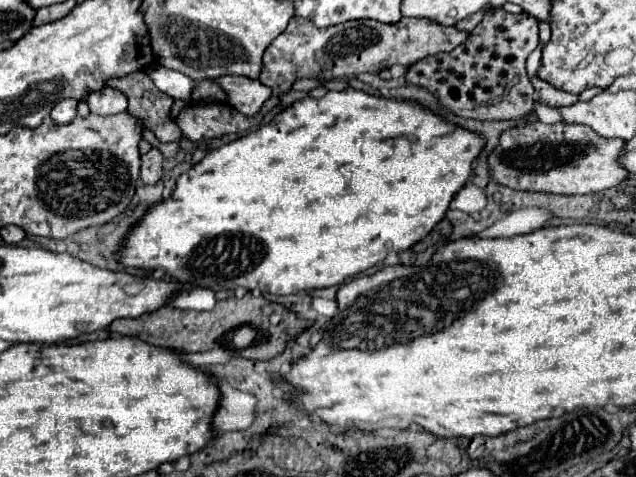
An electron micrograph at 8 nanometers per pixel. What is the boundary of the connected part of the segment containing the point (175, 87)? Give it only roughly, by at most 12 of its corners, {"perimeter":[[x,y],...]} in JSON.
{"perimeter":[[154,64],[146,74],[174,100],[190,100],[192,80]]}

